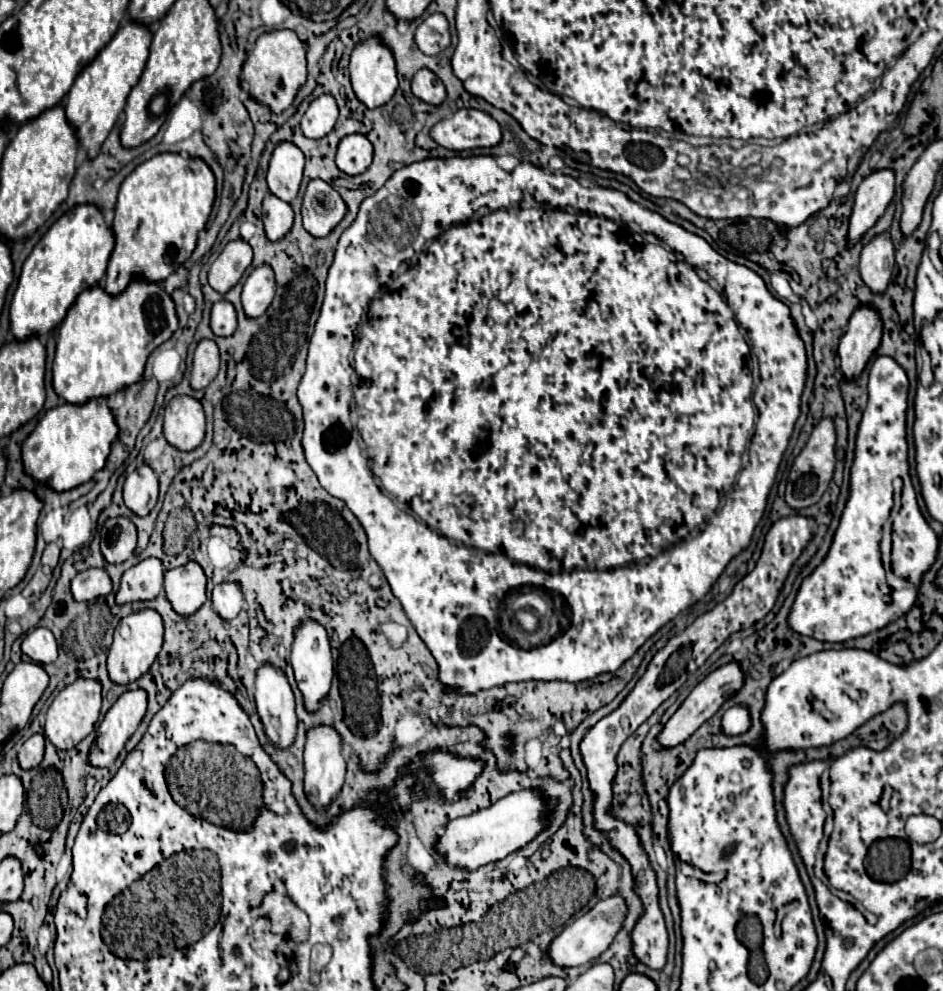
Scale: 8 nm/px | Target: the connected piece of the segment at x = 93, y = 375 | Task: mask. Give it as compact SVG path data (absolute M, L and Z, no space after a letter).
M131 279L125 291L109 295L103 287L95 285L85 289L67 311L57 333L57 353L53 363L53 387L55 393L67 403L85 403L93 397L107 397L141 379L145 361L155 347L165 343L179 327L175 303L161 283Z

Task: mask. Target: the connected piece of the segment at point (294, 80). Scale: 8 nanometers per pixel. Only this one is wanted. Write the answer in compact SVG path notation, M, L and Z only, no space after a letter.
M273 31L265 33L257 39L255 47L247 53L247 61L243 65L243 79L249 85L249 95L261 105L269 107L273 113L283 113L291 107L299 89L307 81L307 57L305 45L293 31Z

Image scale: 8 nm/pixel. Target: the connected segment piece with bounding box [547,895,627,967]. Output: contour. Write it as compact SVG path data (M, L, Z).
M609 897L605 901L599 901L593 909L589 909L585 915L575 919L571 925L567 925L547 947L547 957L557 967L579 967L585 963L595 961L613 941L617 931L621 929L621 923L625 919L625 901L621 897Z

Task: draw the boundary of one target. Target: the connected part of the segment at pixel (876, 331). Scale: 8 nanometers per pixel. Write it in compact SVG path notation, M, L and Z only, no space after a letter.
M857 309L849 321L849 329L839 341L839 369L845 381L853 381L865 369L881 341L881 319L873 309Z

